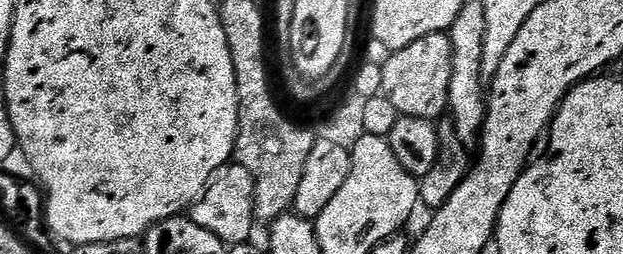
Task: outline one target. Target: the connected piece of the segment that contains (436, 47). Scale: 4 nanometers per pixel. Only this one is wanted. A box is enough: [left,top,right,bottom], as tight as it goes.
[382,32,453,121]

